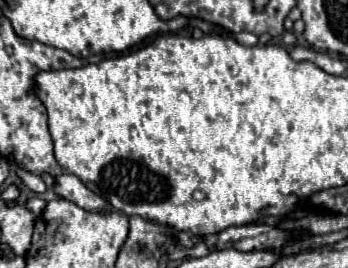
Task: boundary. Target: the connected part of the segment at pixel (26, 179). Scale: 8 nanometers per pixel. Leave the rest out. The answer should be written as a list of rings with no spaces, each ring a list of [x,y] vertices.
[[[17,167],[17,177],[23,181],[23,185],[25,185],[27,189],[31,189],[31,191],[35,191],[35,193],[47,191],[47,187],[45,187],[45,183],[41,181],[41,177],[37,177],[37,175],[21,169],[21,167]]]

